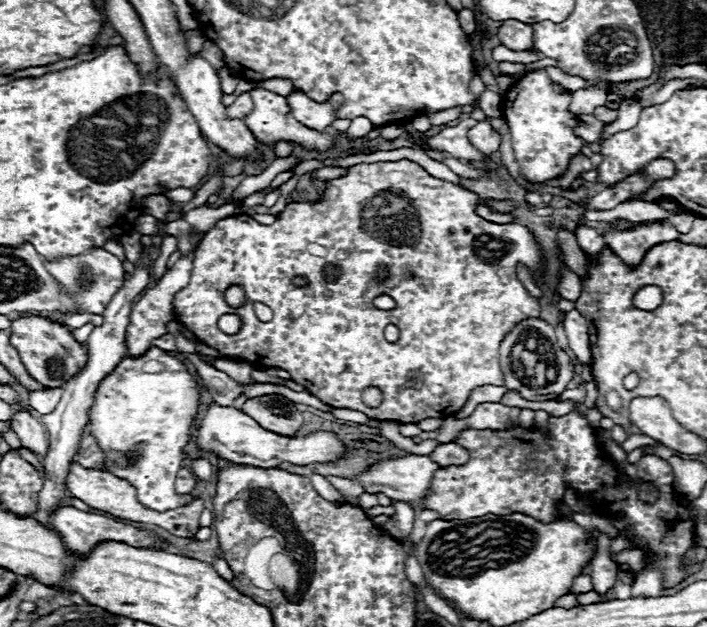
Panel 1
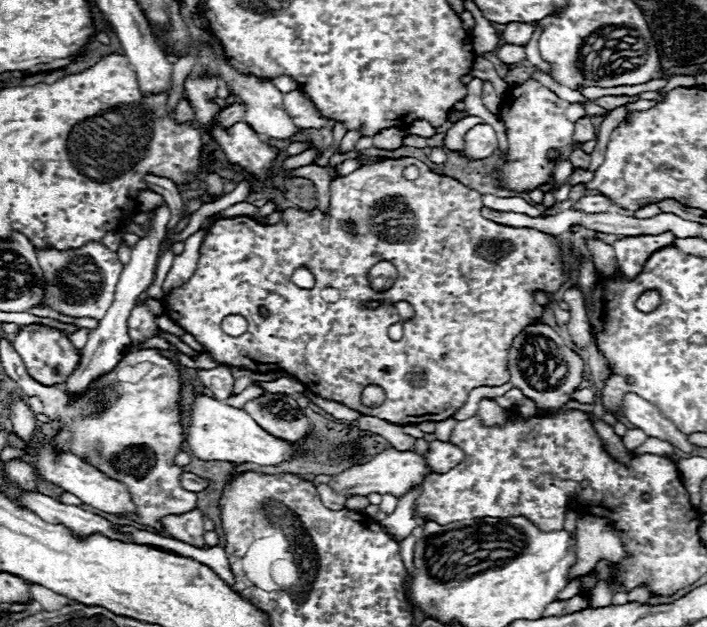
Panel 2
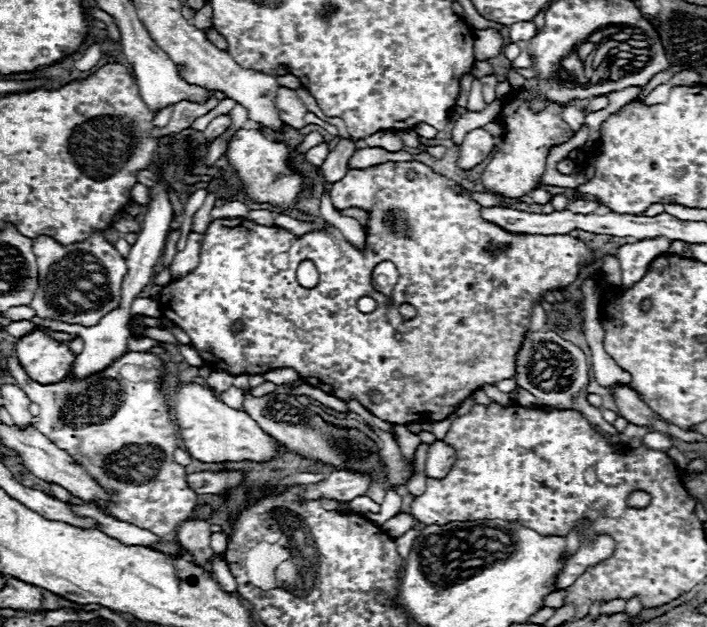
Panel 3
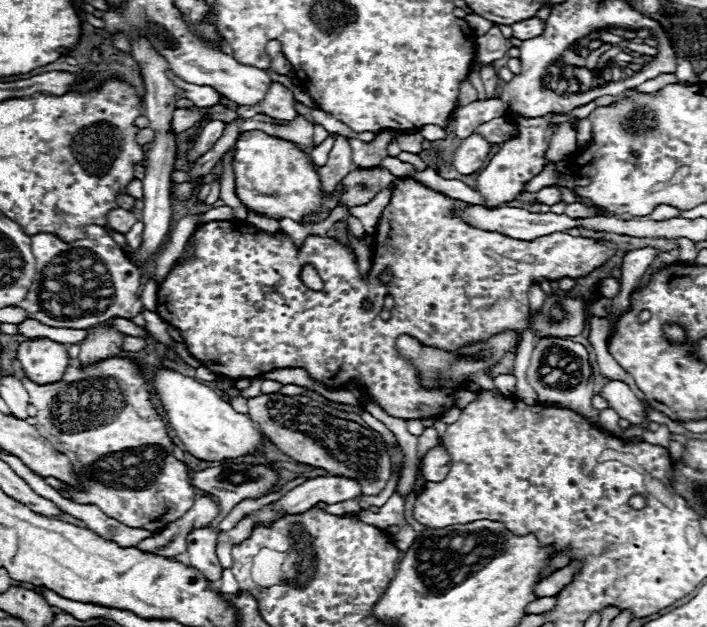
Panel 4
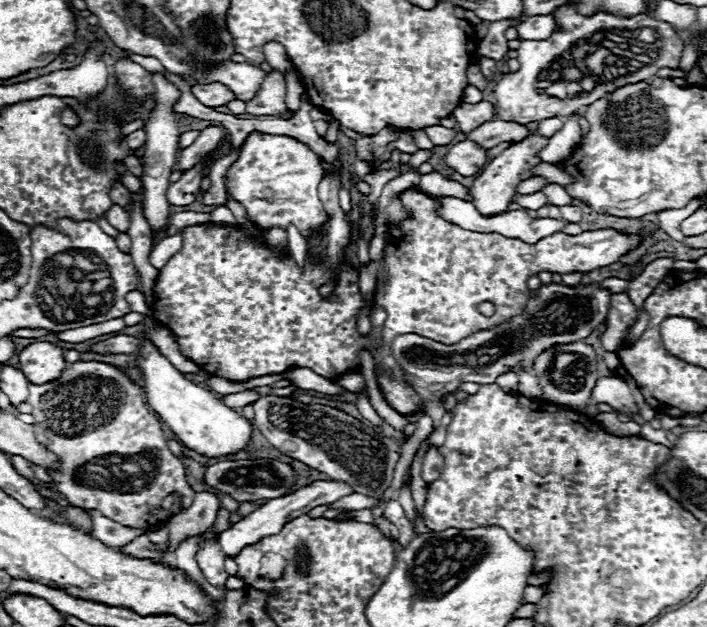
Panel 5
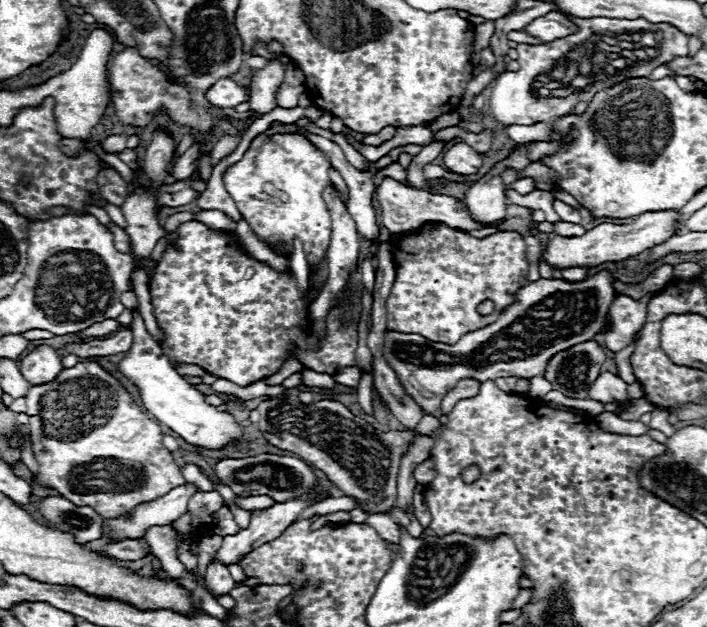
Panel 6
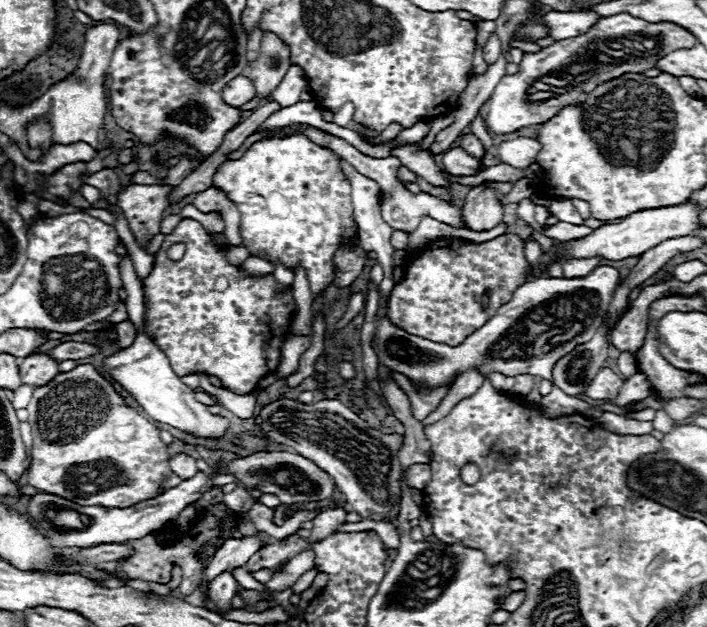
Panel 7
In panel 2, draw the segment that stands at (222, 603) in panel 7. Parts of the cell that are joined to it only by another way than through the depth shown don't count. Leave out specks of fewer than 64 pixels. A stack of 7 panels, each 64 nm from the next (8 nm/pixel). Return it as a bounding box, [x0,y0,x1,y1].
[164,508,208,548]

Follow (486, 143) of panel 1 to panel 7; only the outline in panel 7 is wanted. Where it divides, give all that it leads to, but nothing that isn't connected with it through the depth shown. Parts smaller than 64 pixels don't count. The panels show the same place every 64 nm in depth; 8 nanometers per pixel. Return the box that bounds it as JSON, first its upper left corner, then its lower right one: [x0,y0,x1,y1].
[442,148,478,176]

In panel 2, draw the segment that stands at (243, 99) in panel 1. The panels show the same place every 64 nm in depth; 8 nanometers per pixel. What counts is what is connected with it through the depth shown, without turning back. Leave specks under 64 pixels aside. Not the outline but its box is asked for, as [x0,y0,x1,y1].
[216,104,244,128]

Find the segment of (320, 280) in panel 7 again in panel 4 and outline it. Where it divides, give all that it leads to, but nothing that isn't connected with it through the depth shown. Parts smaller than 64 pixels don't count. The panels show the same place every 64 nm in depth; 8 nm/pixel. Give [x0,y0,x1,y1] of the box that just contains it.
[232,130,324,222]

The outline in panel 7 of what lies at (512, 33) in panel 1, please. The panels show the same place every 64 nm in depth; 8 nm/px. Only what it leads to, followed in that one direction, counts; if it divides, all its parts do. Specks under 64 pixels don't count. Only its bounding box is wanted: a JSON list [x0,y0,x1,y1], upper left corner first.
[546,10,602,40]

